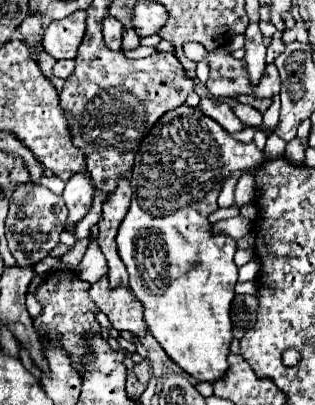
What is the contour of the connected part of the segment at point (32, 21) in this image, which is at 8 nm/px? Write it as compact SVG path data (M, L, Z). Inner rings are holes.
M28 16L20 24L18 30L20 30L20 34L24 36L24 42L30 48L34 48L34 46L38 46L42 42L42 34L40 34L40 30L42 30L42 18L40 16Z

